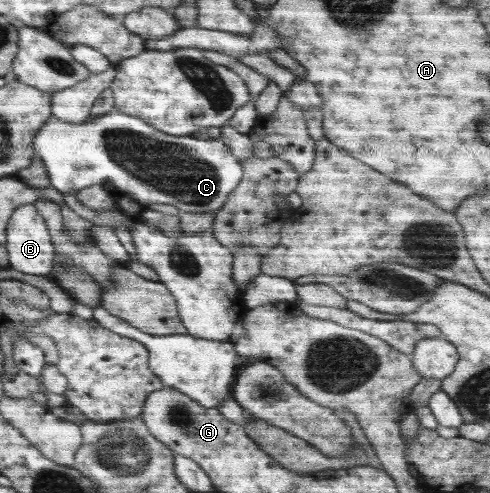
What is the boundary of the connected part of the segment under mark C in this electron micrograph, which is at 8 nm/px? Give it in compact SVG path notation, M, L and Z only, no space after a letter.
M117 108L109 110L105 116L97 116L91 120L87 118L79 124L63 122L52 116L41 126L41 130L37 130L33 138L33 149L35 156L45 163L50 187L63 196L75 196L81 189L103 185L109 181L115 186L118 195L126 195L141 204L168 204L178 208L180 212L215 215L242 179L240 160L219 138L201 140L192 134L171 136L155 130L141 118L119 112Z

